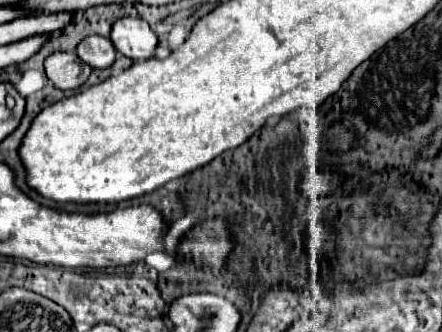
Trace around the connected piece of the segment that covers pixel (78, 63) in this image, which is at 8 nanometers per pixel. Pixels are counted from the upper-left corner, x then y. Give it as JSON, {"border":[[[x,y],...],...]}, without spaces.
{"border":[[[53,53],[45,59],[45,73],[57,89],[81,87],[93,69],[75,53]]]}

